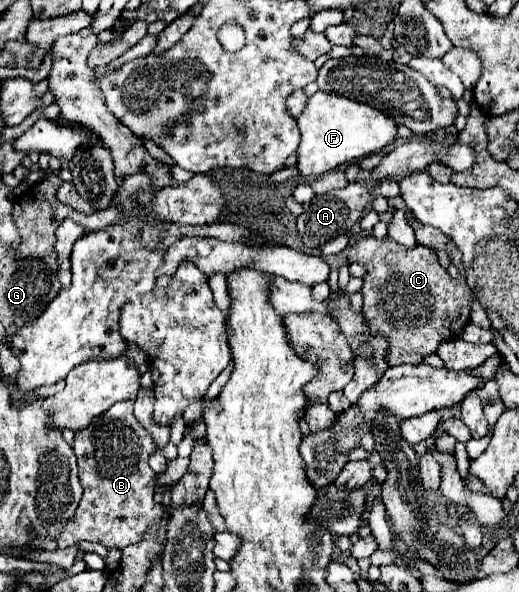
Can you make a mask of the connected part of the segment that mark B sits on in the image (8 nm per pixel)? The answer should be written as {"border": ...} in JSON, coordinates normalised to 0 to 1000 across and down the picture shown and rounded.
{"border":[[[254,676],[220,682],[197,706],[181,706],[166,726],[150,726],[143,733],[139,760],[150,774],[150,804],[162,838],[143,875],[112,902],[112,926],[173,912],[200,919],[208,929],[235,929],[247,919],[270,916],[289,889],[304,889],[316,858],[297,848],[301,797],[285,787],[285,770],[301,760],[301,747],[258,706]]]}

